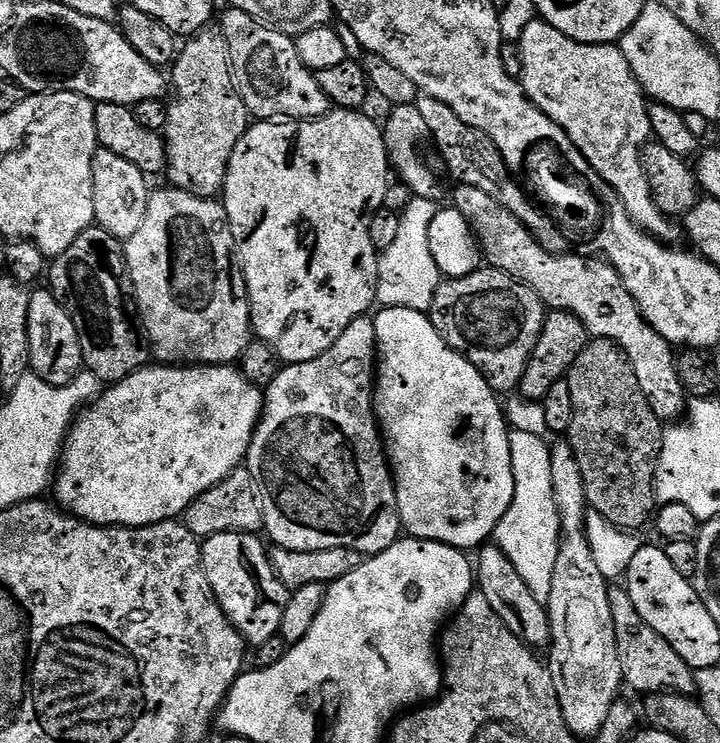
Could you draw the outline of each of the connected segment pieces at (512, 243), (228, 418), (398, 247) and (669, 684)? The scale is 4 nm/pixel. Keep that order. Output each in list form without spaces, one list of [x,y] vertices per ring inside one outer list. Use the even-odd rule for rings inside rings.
[[[466,184],[459,185],[456,190],[454,207],[472,227],[472,233],[476,235],[476,241],[480,243],[483,259],[498,271],[513,276],[520,284],[530,286],[530,290],[534,290],[534,294],[538,294],[538,298],[549,309],[569,312],[577,316],[586,326],[589,337],[613,340],[626,354],[630,366],[634,366],[634,375],[638,378],[638,386],[642,386],[642,394],[646,394],[646,402],[650,402],[650,410],[654,410],[654,414],[658,414],[658,418],[662,422],[679,421],[686,412],[686,393],[678,378],[677,353],[674,351],[673,345],[668,344],[666,338],[662,338],[662,334],[658,334],[658,330],[654,330],[654,326],[650,326],[646,322],[646,318],[640,313],[640,308],[634,302],[630,290],[626,290],[618,270],[614,270],[614,266],[607,260],[597,258],[595,255],[593,255],[594,257],[572,256],[573,254],[557,254],[546,250],[536,241],[530,229],[521,220],[514,218],[514,214],[510,214],[510,210],[506,210],[506,206],[494,202],[494,198],[490,194]]]
[[[145,366],[139,368],[134,374],[130,374],[126,379],[120,381],[119,384],[113,384],[105,387],[101,391],[100,395],[92,401],[91,405],[85,407],[83,411],[79,413],[72,421],[72,427],[68,429],[68,439],[64,441],[64,447],[62,449],[62,463],[59,465],[58,471],[54,476],[54,492],[56,488],[56,500],[55,503],[59,505],[63,511],[67,512],[70,516],[77,516],[79,520],[83,520],[86,524],[96,524],[100,528],[145,528],[151,524],[157,524],[158,522],[166,522],[167,520],[174,520],[183,517],[184,511],[189,508],[190,505],[196,501],[199,496],[206,494],[206,490],[210,490],[214,486],[218,486],[218,482],[230,475],[236,468],[241,467],[245,463],[248,447],[252,441],[252,435],[256,429],[256,423],[260,421],[260,412],[264,408],[264,392],[257,388],[256,385],[251,384],[244,376],[244,373],[240,371],[236,366]]]
[[[396,182],[388,187],[384,207],[401,214],[397,237],[380,256],[377,303],[381,307],[401,307],[425,313],[431,309],[437,286],[442,283],[429,242],[430,225],[439,212],[439,203],[412,197],[404,184]]]
[[[612,586],[608,589],[610,598],[610,614],[614,614],[614,634],[618,646],[618,662],[622,666],[624,684],[632,687],[639,694],[651,694],[653,692],[679,692],[682,696],[692,696],[696,689],[696,672],[682,662],[682,654],[662,638],[634,610],[634,602],[630,602],[630,594],[627,587]]]

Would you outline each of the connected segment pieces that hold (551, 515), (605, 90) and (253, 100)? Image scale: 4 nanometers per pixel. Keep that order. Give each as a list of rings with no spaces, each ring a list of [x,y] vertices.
[[[509,397],[505,403],[505,417],[509,427],[514,429],[508,433],[510,442],[510,454],[512,455],[512,469],[514,470],[514,498],[510,510],[498,522],[494,533],[494,542],[500,548],[502,554],[514,564],[515,570],[521,574],[526,585],[538,600],[547,602],[550,598],[550,585],[554,582],[554,562],[558,562],[558,550],[560,549],[560,515],[558,514],[558,502],[554,500],[554,477],[550,474],[550,454],[552,453],[549,441],[544,441],[540,435],[548,432],[546,426],[546,414],[543,403],[527,400],[525,397]]]
[[[539,18],[526,26],[518,47],[522,58],[522,74],[518,79],[530,102],[562,126],[586,162],[590,162],[592,169],[618,194],[622,206],[626,206],[639,228],[657,240],[675,241],[672,240],[676,236],[672,225],[675,223],[655,204],[651,182],[643,168],[641,147],[652,136],[649,101],[620,47],[580,44]]]
[[[237,8],[225,11],[222,27],[230,46],[230,66],[234,86],[257,121],[313,120],[331,112],[334,105],[318,86],[316,73],[307,68],[293,37],[282,34]]]

